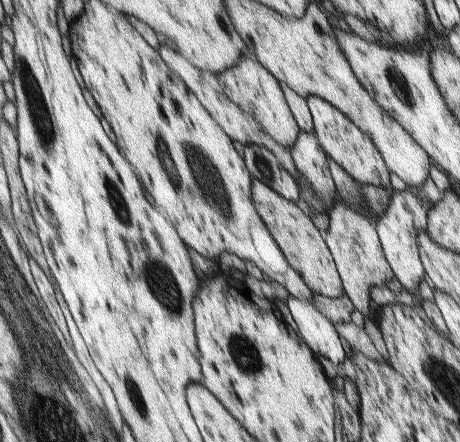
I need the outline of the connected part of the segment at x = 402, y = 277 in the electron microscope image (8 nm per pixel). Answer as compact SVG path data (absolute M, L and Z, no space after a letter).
M406 188L405 192L390 190L388 207L377 216L374 227L392 276L397 278L401 287L413 295L418 290L418 284L426 280L424 268L422 267L418 248L416 245L416 234L426 227L426 203L423 203L412 193L412 188Z

